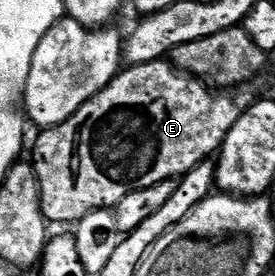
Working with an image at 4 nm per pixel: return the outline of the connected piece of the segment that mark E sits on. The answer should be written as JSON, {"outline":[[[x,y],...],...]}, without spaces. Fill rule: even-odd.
{"outline":[[[164,58],[150,61],[149,64],[133,64],[117,72],[116,77],[97,96],[87,100],[70,118],[66,118],[66,122],[55,124],[53,128],[45,128],[39,133],[40,137],[36,140],[36,153],[30,157],[30,160],[36,169],[36,178],[40,183],[40,208],[44,211],[45,221],[52,226],[55,224],[75,225],[91,212],[107,210],[106,208],[115,209],[116,204],[122,202],[122,198],[133,195],[138,186],[149,188],[158,182],[181,178],[199,166],[196,160],[202,163],[215,157],[235,125],[232,120],[224,120],[224,94],[218,100],[212,100],[215,93],[203,79],[189,76],[187,72],[180,71]],[[52,129],[58,132],[54,138],[52,138]]]}

